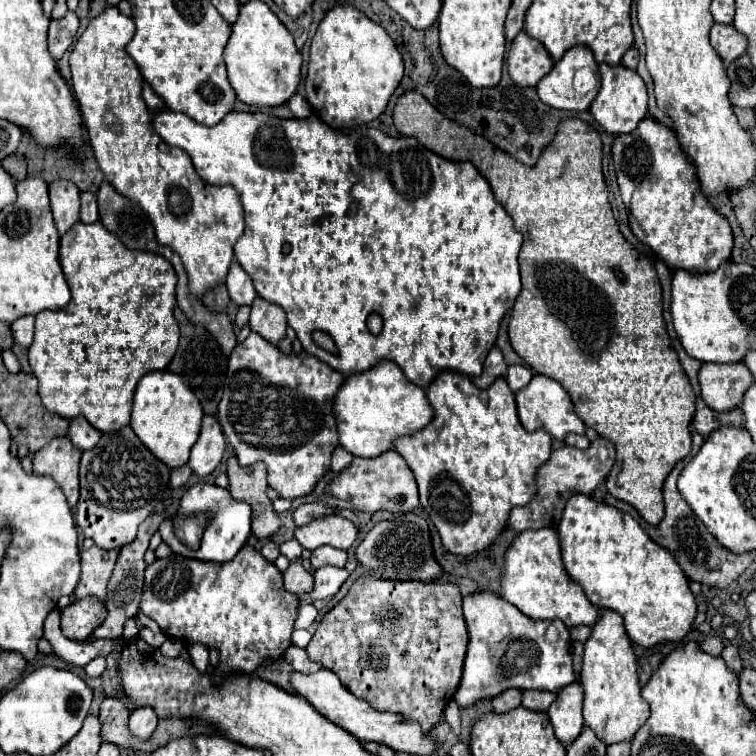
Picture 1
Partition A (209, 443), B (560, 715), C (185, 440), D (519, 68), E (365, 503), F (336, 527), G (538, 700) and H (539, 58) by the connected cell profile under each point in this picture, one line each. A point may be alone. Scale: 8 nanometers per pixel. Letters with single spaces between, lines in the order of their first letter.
A
B
C
D H
E
F
G

